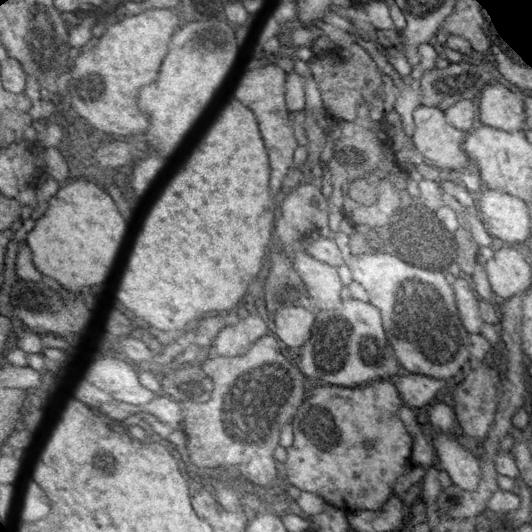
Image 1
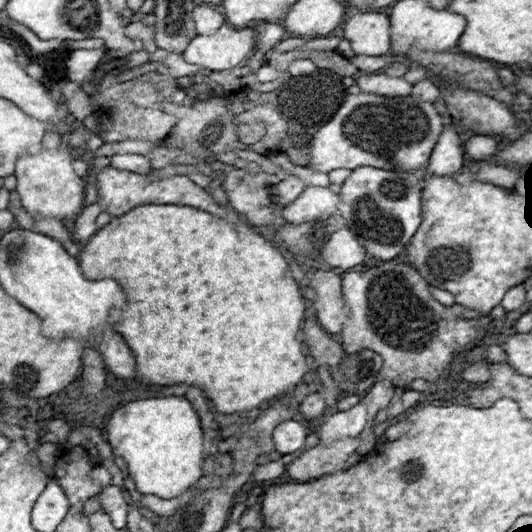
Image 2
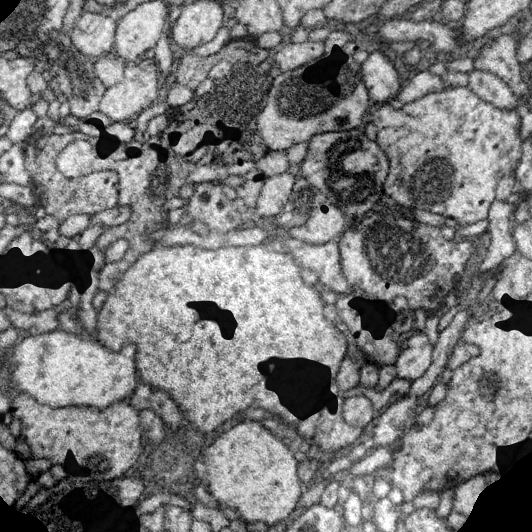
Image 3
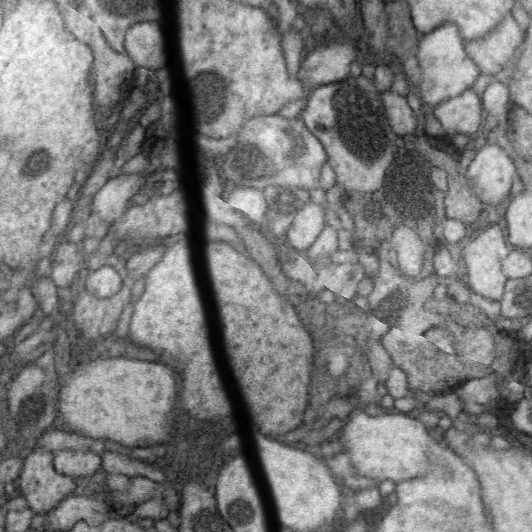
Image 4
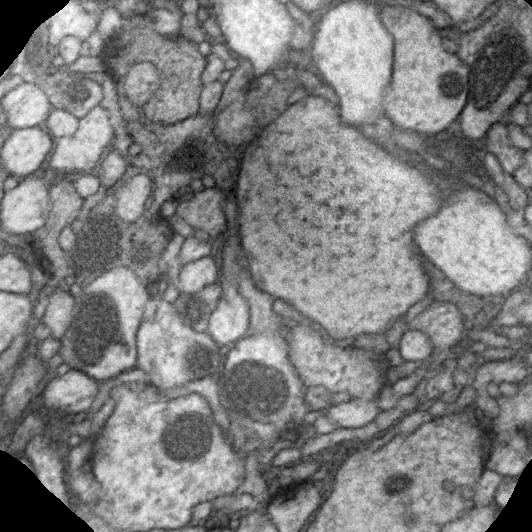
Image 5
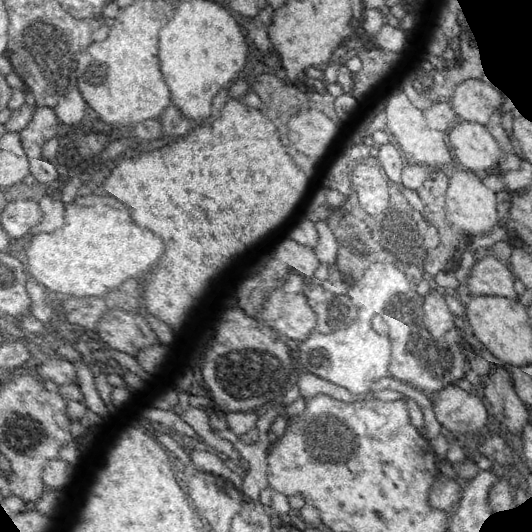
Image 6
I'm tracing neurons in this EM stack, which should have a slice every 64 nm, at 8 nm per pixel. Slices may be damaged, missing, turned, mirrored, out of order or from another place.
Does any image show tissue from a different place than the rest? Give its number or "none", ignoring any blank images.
none

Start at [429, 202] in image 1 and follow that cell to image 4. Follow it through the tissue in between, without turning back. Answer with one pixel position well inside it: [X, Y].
[454, 231]

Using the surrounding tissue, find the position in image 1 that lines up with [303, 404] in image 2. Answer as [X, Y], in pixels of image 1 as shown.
[129, 339]

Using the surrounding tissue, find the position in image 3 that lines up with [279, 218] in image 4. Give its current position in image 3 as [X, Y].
[295, 209]

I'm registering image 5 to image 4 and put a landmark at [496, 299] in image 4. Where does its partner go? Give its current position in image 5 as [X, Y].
[100, 109]

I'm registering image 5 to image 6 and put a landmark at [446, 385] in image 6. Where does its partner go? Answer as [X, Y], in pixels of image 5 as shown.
[82, 370]

